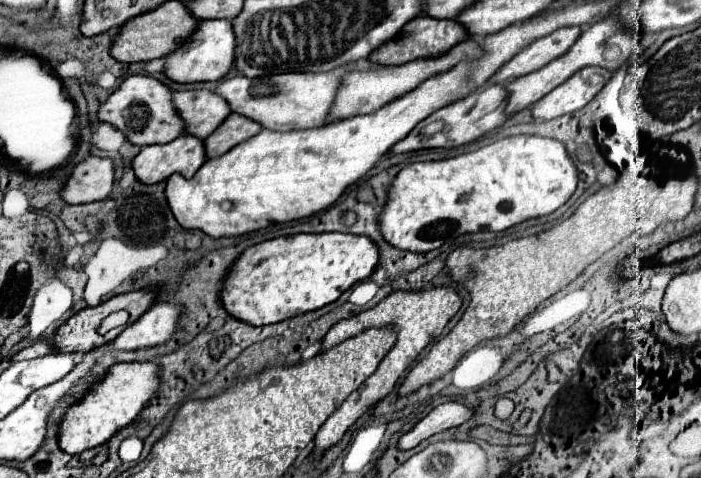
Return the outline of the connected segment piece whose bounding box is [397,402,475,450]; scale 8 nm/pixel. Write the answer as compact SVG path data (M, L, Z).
M445 402L435 406L423 420L419 420L409 432L405 432L399 442L397 448L399 450L411 450L417 444L421 444L423 440L431 438L437 432L461 426L463 422L471 420L475 416L475 410L465 406L463 402Z

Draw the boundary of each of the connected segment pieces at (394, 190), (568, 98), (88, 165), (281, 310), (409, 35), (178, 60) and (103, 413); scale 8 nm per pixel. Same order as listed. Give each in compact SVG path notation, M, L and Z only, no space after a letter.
M511 136L455 158L405 166L389 186L387 202L377 216L377 224L391 246L409 252L429 252L459 234L477 232L481 228L501 232L523 220L551 214L573 196L575 188L577 170L563 142L553 138L545 140L541 136Z
M581 68L567 82L531 106L535 120L553 120L587 106L613 74L605 68Z
M89 156L81 160L61 190L67 204L89 204L109 198L113 188L113 162L109 158Z
M295 234L295 236L281 236L275 240L261 242L243 250L243 254L233 262L223 278L221 290L221 304L229 316L249 324L249 326L265 326L277 324L287 318L323 308L335 302L345 290L353 288L359 280L365 280L367 274L373 274L373 266L377 266L377 246L365 236L353 234Z
M417 16L411 22L407 22L395 38L391 38L385 44L381 44L379 48L375 48L367 60L373 64L381 64L381 66L399 66L399 64L405 64L405 62L411 62L417 58L433 58L433 56L441 56L441 54L449 52L455 44L463 42L467 36L469 34L455 20L435 20L429 16Z
M201 20L189 40L179 46L179 50L169 52L165 56L163 74L179 84L189 82L215 82L221 80L233 68L233 52L235 52L235 38L231 20Z
M121 362L113 364L101 382L97 382L77 404L73 404L59 424L59 446L67 454L81 454L107 442L117 430L125 428L145 408L147 400L157 392L159 368L153 362Z

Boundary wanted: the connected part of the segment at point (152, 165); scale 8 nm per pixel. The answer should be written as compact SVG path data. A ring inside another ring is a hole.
M181 134L169 144L143 146L141 152L131 160L135 178L145 184L157 184L167 180L171 174L191 178L205 162L203 140Z

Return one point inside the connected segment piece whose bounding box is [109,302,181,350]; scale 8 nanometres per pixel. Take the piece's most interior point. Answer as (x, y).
(157, 325)

